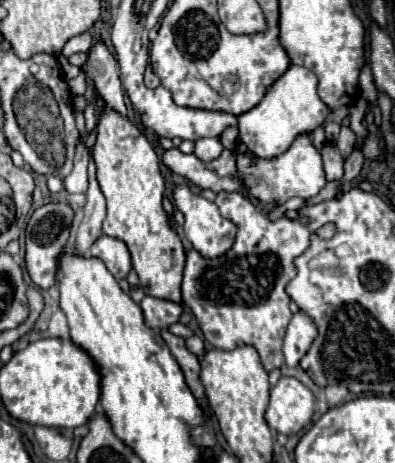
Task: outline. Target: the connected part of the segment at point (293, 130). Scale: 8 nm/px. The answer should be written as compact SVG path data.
M293 64L271 86L271 92L267 92L267 96L263 96L263 100L255 108L251 108L251 112L239 116L239 138L245 144L245 150L255 154L257 158L273 160L285 154L299 136L313 136L317 126L325 124L327 114L329 108L317 96L317 76L311 70Z

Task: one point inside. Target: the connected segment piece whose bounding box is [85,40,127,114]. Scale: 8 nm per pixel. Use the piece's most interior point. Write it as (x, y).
(102, 68)

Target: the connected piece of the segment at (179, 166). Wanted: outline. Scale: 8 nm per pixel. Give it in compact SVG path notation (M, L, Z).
M177 148L167 150L163 162L169 170L181 174L199 188L211 188L213 192L243 192L243 180L237 170L237 152L223 150L223 154L211 162L201 162L195 154L181 154Z

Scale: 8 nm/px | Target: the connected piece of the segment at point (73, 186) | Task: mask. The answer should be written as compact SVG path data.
M77 146L75 154L75 166L69 176L63 178L63 186L69 194L85 194L87 192L87 166L89 166L89 154L85 152L85 146Z

